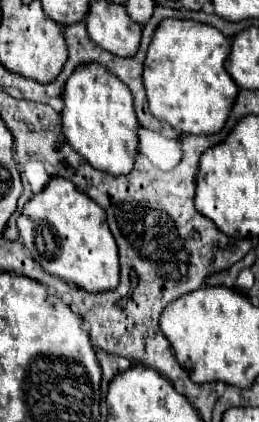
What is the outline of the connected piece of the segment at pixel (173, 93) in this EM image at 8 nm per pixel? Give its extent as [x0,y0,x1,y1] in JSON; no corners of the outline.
[144,19,238,135]

